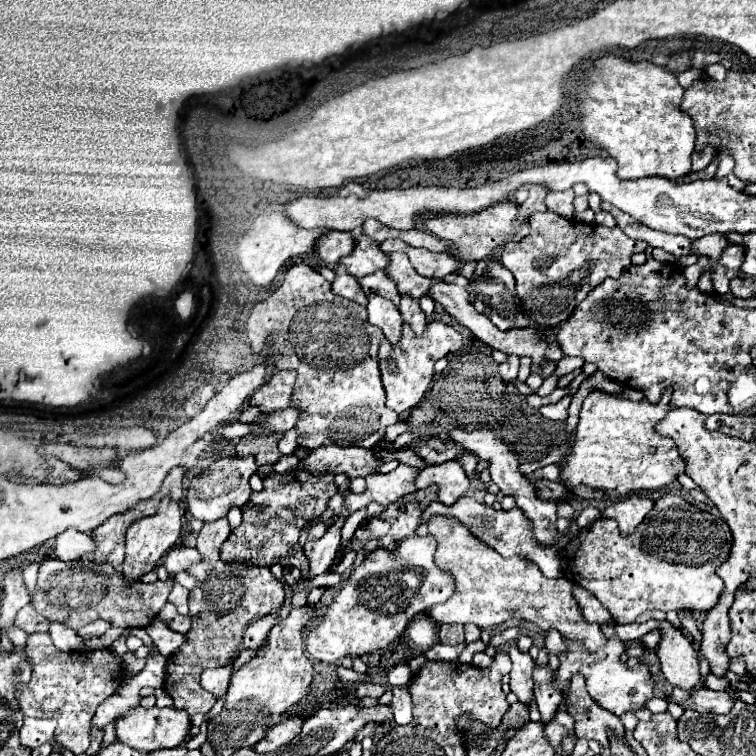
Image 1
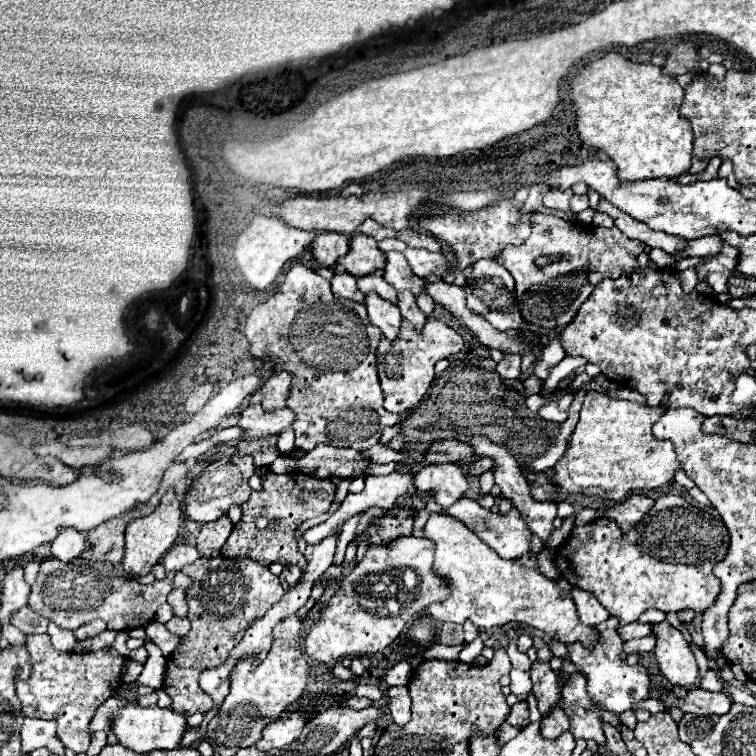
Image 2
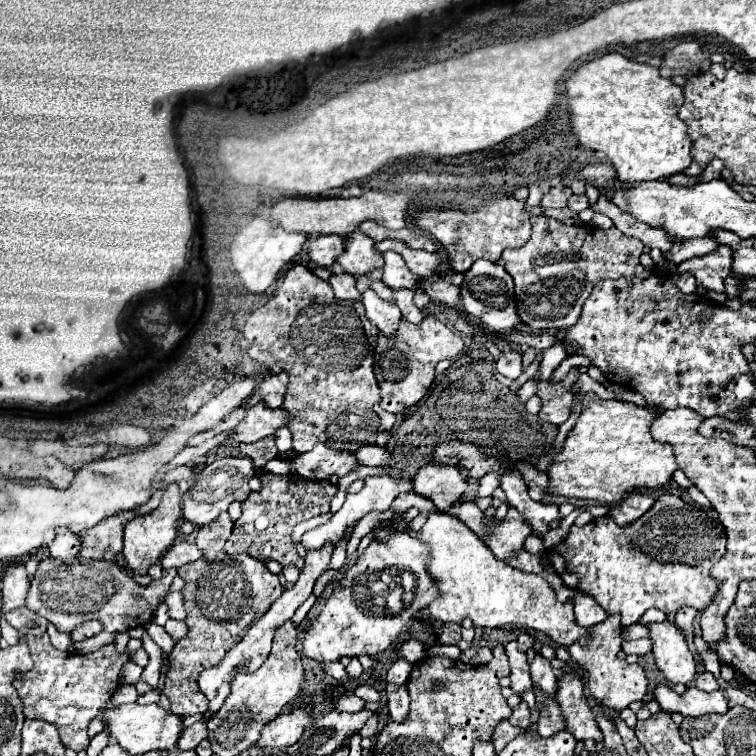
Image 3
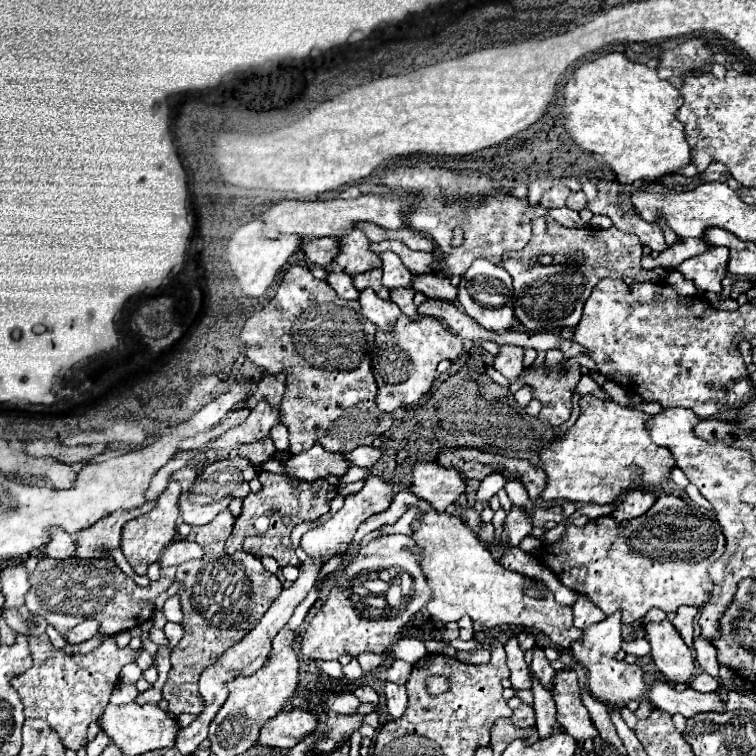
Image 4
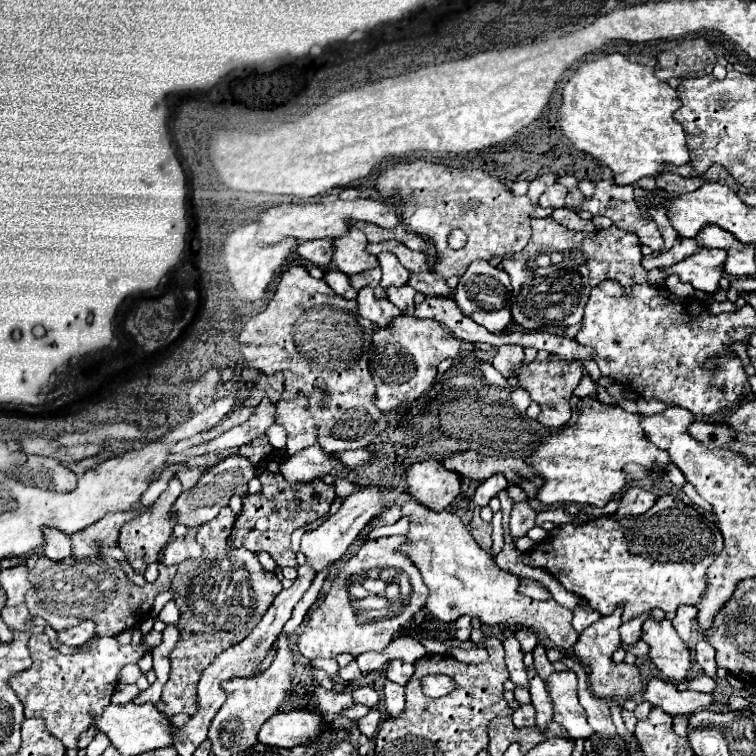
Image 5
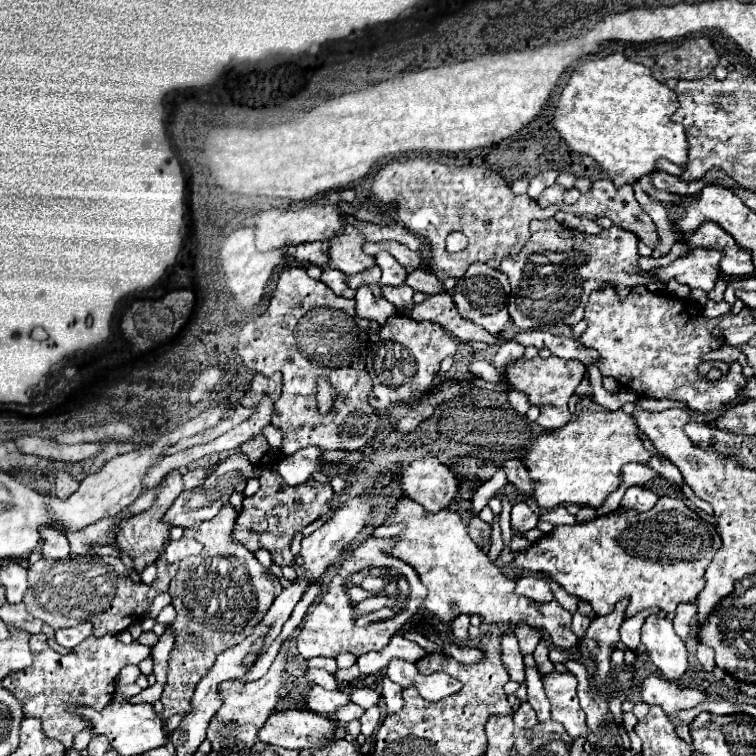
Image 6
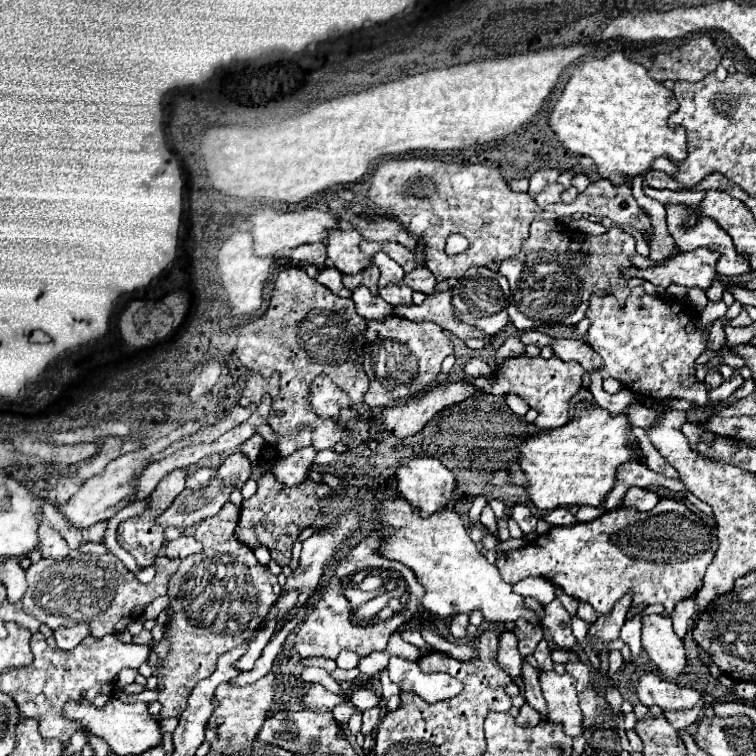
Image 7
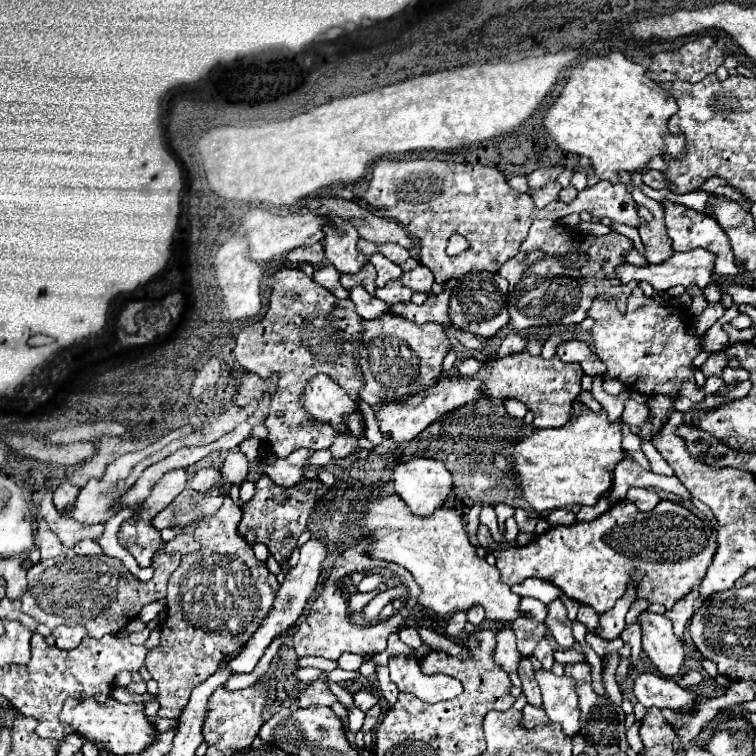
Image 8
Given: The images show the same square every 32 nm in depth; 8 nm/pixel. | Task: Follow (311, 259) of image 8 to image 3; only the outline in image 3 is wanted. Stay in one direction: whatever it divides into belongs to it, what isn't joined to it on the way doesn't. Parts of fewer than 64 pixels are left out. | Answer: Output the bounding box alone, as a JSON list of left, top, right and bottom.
[306,234,346,268]

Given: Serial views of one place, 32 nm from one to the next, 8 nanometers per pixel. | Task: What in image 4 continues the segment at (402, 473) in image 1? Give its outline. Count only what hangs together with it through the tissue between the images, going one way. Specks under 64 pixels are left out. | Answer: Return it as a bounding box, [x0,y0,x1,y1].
[300,476,410,558]

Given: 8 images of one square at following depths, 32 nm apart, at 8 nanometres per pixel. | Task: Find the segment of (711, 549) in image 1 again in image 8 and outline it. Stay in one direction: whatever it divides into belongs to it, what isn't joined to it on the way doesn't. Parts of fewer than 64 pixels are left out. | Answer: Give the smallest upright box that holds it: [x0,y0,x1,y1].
[494,500,718,614]

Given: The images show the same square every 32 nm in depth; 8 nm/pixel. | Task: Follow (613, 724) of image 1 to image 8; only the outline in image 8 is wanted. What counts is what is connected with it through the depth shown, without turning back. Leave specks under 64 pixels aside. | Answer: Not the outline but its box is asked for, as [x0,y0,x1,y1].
[536,670,580,736]

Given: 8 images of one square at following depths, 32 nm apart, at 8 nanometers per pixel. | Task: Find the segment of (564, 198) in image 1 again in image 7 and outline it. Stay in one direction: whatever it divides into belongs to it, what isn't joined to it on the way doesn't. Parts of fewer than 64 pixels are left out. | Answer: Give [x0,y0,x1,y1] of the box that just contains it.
[536,182,564,208]

